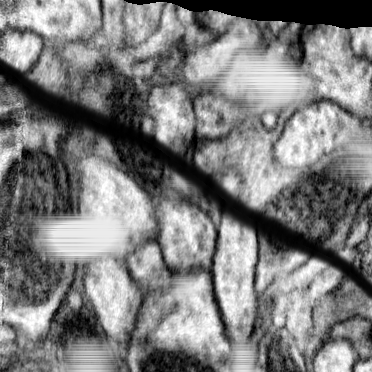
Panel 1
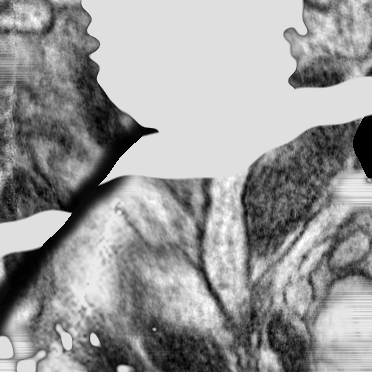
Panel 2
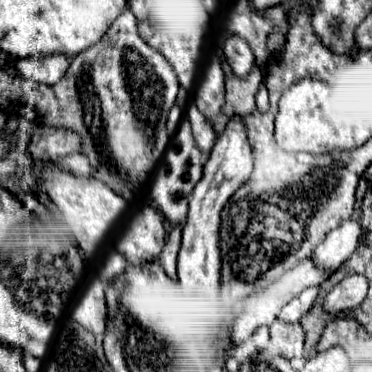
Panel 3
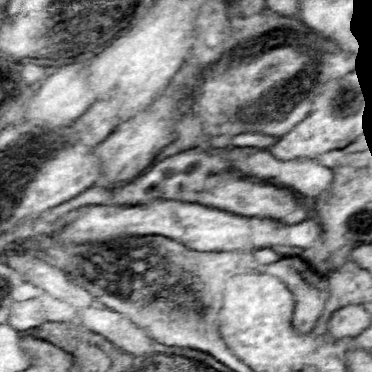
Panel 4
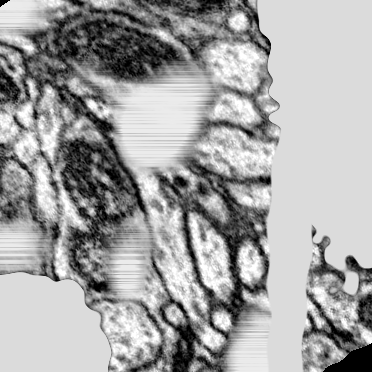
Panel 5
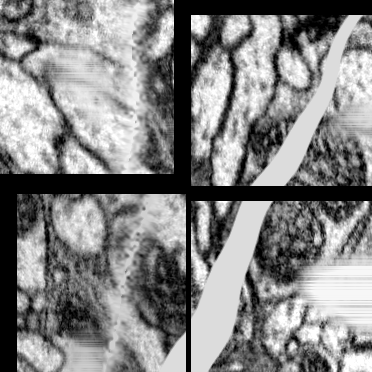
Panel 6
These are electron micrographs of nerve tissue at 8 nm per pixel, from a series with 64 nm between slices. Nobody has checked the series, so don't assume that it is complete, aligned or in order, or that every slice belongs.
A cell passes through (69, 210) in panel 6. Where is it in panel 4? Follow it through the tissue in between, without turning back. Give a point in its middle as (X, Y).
(63, 96)

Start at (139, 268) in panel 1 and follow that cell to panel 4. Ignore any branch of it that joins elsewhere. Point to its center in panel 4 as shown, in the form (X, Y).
(100, 120)

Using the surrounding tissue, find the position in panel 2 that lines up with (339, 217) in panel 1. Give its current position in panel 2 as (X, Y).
(346, 152)

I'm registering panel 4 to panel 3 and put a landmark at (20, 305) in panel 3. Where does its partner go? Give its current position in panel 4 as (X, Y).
(44, 8)

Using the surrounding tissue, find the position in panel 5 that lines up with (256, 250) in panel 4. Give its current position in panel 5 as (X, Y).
(177, 305)

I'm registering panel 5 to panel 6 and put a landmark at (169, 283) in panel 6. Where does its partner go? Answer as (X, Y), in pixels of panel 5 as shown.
(121, 59)

